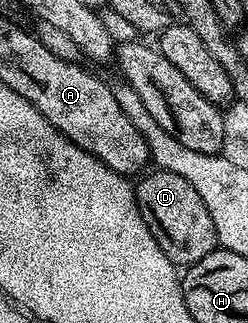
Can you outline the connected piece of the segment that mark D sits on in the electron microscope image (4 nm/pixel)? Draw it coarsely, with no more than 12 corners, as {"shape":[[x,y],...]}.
{"shape":[[159,169],[135,184],[141,217],[176,267],[217,248],[188,179]]}

